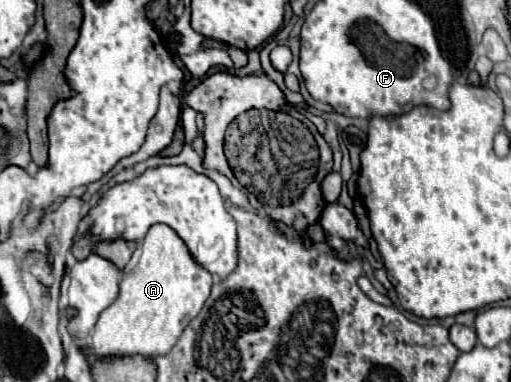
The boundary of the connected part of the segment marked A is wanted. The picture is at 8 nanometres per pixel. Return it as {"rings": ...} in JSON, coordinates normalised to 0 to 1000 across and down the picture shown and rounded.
{"rings":[[[299,589],[247,694],[229,783],[182,856],[186,935],[209,929],[323,929],[346,882],[401,798],[417,720],[374,678],[366,641],[331,589]]]}

